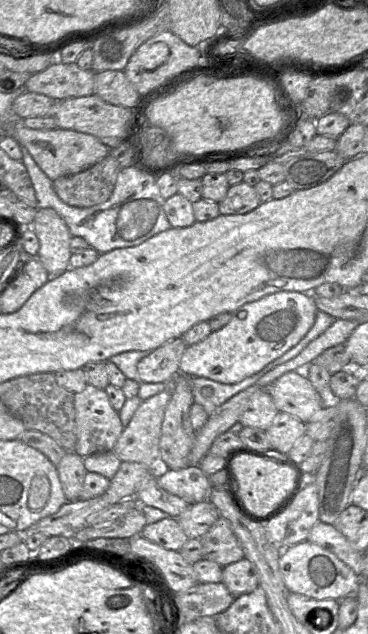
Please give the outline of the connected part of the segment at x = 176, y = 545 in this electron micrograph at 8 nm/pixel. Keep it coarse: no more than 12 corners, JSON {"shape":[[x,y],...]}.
{"shape":[[173,517],[146,524],[140,535],[179,551],[189,539]]}

